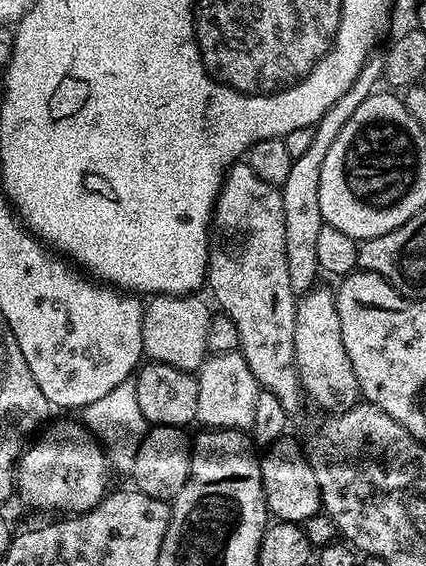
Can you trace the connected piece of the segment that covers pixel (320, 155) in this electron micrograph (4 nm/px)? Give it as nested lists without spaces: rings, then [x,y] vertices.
[[[377,52],[370,53],[368,60],[359,68],[359,76],[323,112],[323,116],[317,121],[317,125],[312,127],[313,135],[311,144],[304,150],[303,156],[293,159],[291,172],[287,180],[280,186],[281,199],[283,200],[283,225],[287,236],[287,276],[291,276],[291,288],[294,292],[304,292],[314,289],[316,278],[319,278],[319,260],[317,258],[317,237],[319,228],[323,224],[321,209],[319,208],[319,175],[323,172],[323,160],[327,160],[327,152],[331,152],[331,144],[339,137],[339,132],[343,132],[343,124],[355,116],[359,104],[367,100],[378,89],[377,81],[380,83],[384,79],[384,57]]]

